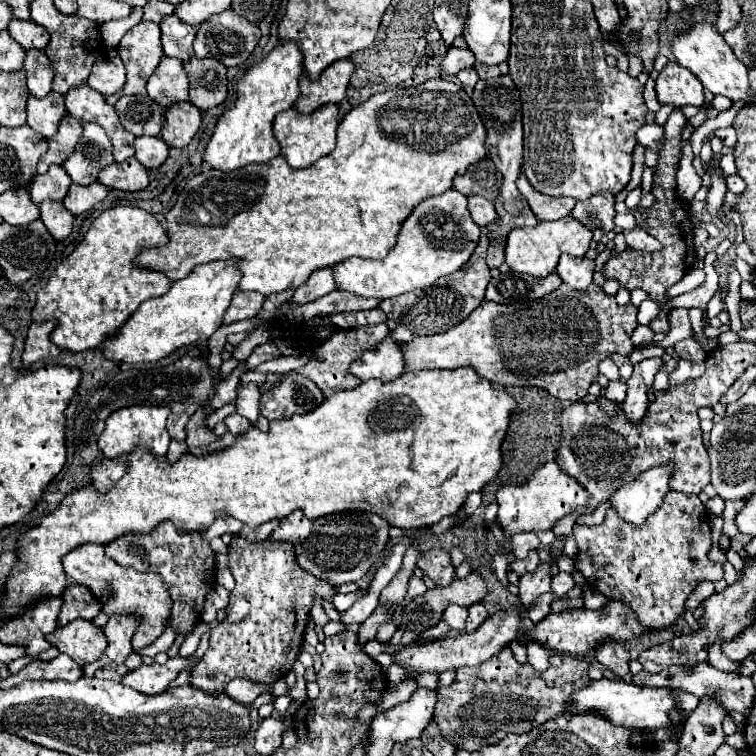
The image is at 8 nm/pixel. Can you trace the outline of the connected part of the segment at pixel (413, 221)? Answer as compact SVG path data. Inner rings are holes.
M449 189L447 195L431 197L419 203L407 221L401 227L399 241L381 261L369 259L347 259L333 267L337 289L365 297L365 293L407 293L413 289L431 287L439 277L455 273L479 241L479 227L473 223L467 211L467 197L455 189Z

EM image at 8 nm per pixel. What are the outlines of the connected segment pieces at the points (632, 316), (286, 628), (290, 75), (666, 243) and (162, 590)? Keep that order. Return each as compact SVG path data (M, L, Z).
M561 283L555 291L547 293L545 297L541 299L535 299L531 303L521 303L521 305L499 305L499 303L491 303L491 301L483 301L463 323L459 323L459 327L453 327L451 331L447 333L439 333L439 335L431 335L431 337L415 337L413 341L409 343L403 343L403 353L405 353L405 367L407 371L413 371L413 369L457 369L457 367L475 367L479 371L481 377L489 379L491 383L495 385L503 385L503 387L515 387L515 385L525 385L525 387L543 387L549 395L553 395L555 399L567 399L567 401L579 401L587 395L587 389L591 387L591 383L597 381L597 375L599 375L599 369L597 365L601 363L601 359L613 355L613 353L621 353L625 357L629 357L635 349L633 341L631 341L631 335L637 327L637 307L633 303L627 303L627 305L619 305L615 301L613 295L607 295L603 291L601 285L591 285L587 287L585 291L577 291L577 289L569 289L565 283Z
M233 535L231 543L227 545L227 557L229 557L229 569L237 583L229 597L227 617L217 625L217 629L211 631L207 653L191 669L193 675L191 685L203 691L225 691L227 683L235 677L261 681L261 683L275 683L283 679L293 669L301 653L301 641L307 629L313 599L319 597L323 601L333 601L333 597L337 595L333 585L329 585L319 577L313 577L309 571L303 571L303 567L299 567L295 559L293 543L277 541L277 539L247 541L245 537Z
M295 41L279 43L263 61L253 65L239 81L237 101L231 111L225 111L211 135L203 161L213 169L235 171L249 163L265 163L281 153L279 141L273 133L273 119L277 113L295 105L299 95L299 77L303 73L303 53Z
M675 109L665 123L665 145L659 151L659 163L655 169L655 185L653 185L653 195L659 199L659 203L651 207L649 217L643 215L645 223L649 225L647 231L663 243L663 249L659 253L621 253L617 257L611 257L605 263L607 277L615 277L627 289L635 289L635 287L645 289L651 295L651 299L659 301L661 305L667 301L665 289L671 287L673 283L677 283L691 269L691 265L697 259L689 213L687 213L685 205L679 203L681 199L675 193L675 173L679 167L679 151L681 151L679 135L681 135L681 129L685 123L687 123L687 119L679 109Z
M95 543L79 545L77 549L69 551L63 557L63 569L65 569L67 577L71 577L71 581L81 583L91 589L91 593L103 603L103 613L107 613L107 615L135 613L143 619L143 623L139 625L139 629L133 635L135 653L139 653L141 649L151 645L165 631L165 623L167 623L169 611L171 611L171 597L159 575L139 573L133 569L121 567L115 561L107 559L103 547L95 545Z

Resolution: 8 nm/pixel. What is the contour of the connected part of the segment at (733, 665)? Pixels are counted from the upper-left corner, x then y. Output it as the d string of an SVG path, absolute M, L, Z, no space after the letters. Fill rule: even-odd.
M716 641L708 649L708 663L713 667L727 672L736 672L739 668L739 662L728 660L720 651L720 642Z

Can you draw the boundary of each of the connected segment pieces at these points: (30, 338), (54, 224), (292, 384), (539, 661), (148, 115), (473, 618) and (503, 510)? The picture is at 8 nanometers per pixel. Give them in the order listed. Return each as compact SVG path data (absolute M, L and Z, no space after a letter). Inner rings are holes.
M43 321L33 323L29 327L27 339L25 339L25 351L23 351L23 365L31 365L39 359L49 357L51 353L51 331L55 329L55 321Z
M51 201L41 203L39 211L41 211L41 221L45 223L47 231L51 231L53 239L63 241L65 237L69 237L73 215L63 207L63 203L51 203Z
M291 371L275 391L261 395L261 415L269 421L281 421L293 415L305 415L319 407L319 403L323 403L321 389L311 379Z
M529 643L527 649L529 649L527 661L529 661L537 671L545 671L545 669L549 667L549 661L547 661L549 653L547 653L547 649L545 649L545 647L539 647L539 643Z
M149 95L121 97L115 103L121 125L133 135L159 135L163 129L163 109Z
M475 603L469 607L469 619L467 619L467 627L465 631L475 631L485 619L487 619L487 609L483 607L483 603Z
M549 461L545 463L539 471L533 473L533 477L521 485L521 487L501 487L497 491L497 503L499 503L499 513L497 513L497 521L499 525L505 529L505 537L507 537L507 551L511 551L511 535L513 533L523 533L523 531L547 531L553 529L553 525L573 513L577 507L585 507L589 503L589 495L587 489L575 481L575 477L567 475L557 461Z

